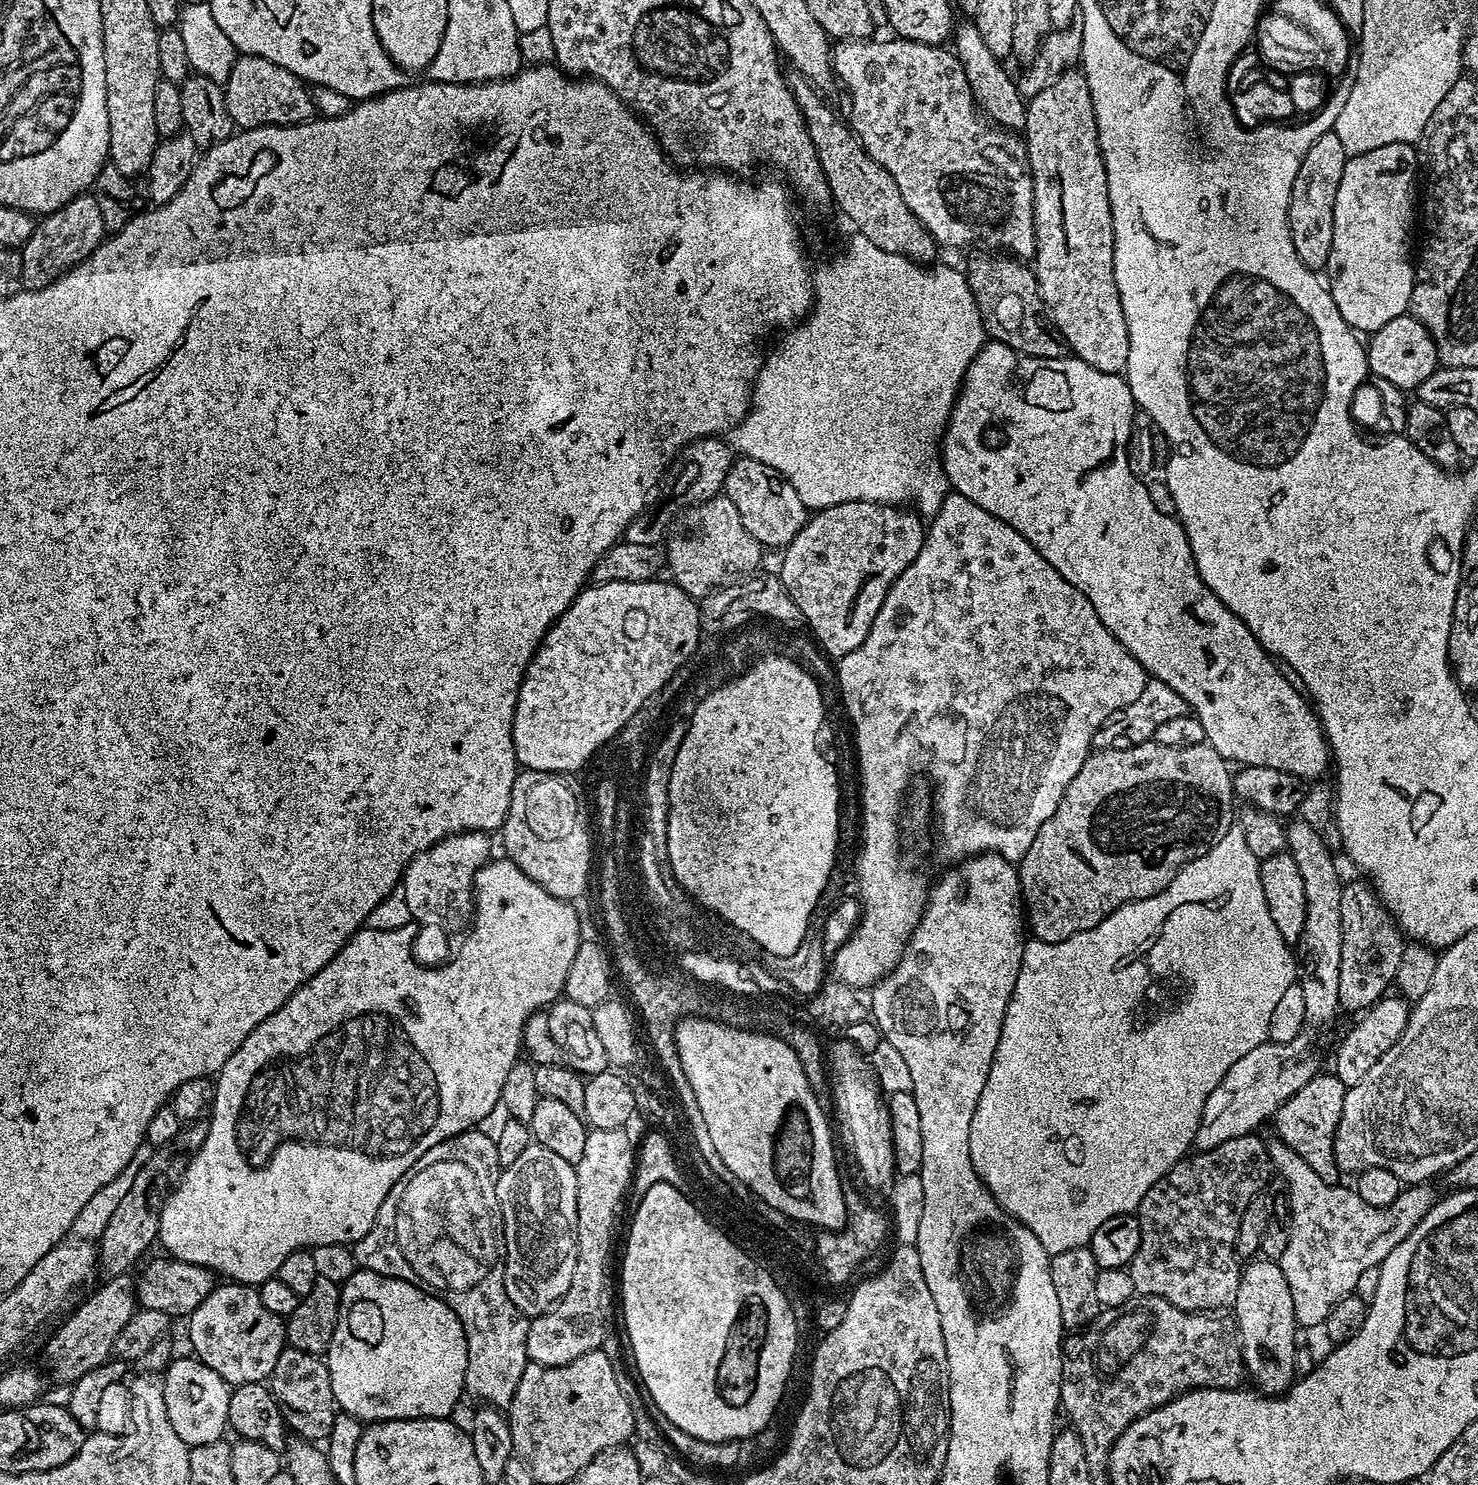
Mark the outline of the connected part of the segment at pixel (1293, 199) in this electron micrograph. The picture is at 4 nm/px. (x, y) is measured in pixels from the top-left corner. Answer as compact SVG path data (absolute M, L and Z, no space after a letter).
M1334 130L1322 134L1322 138L1306 150L1306 158L1302 158L1298 178L1292 187L1288 211L1290 238L1298 258L1313 270L1323 269L1330 258L1330 246L1334 242L1334 202L1338 198L1338 182L1342 182L1342 170L1348 158L1349 154Z

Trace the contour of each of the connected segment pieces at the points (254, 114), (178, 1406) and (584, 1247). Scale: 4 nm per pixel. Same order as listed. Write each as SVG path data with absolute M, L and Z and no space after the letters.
M237 55L228 79L222 84L226 110L237 129L261 128L267 124L290 126L313 119L314 105L305 81L293 72L270 62L270 58Z
M173 1359L162 1373L164 1405L170 1426L186 1445L205 1444L221 1439L228 1428L230 1385L221 1376L214 1374L210 1366L200 1360Z
M592 1128L586 1138L582 1158L576 1165L578 1178L578 1258L574 1274L570 1278L570 1289L547 1312L529 1321L527 1332L527 1354L535 1364L544 1367L565 1365L582 1354L597 1351L608 1334L608 1309L614 1300L614 1284L604 1280L608 1272L608 1259L612 1256L612 1235L616 1232L616 1215L624 1204L624 1195L629 1195L632 1187L632 1174L636 1166L634 1140L622 1128Z

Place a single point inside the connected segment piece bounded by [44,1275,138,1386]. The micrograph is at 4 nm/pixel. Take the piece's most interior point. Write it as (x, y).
(86, 1339)

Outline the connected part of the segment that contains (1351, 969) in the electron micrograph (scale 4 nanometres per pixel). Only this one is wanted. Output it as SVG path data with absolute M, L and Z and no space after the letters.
M1348 882L1342 890L1342 962L1338 970L1338 998L1345 1013L1363 1014L1384 999L1393 987L1400 956L1406 947L1400 929L1374 899L1369 885L1364 884Z

